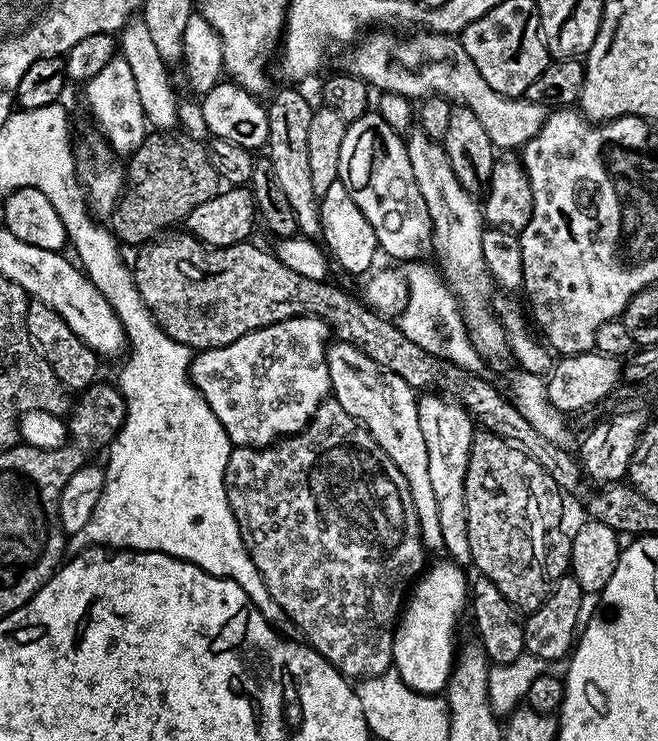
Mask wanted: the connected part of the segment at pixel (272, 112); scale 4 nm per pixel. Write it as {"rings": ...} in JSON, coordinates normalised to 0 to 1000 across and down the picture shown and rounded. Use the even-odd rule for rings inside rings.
{"rings":[[[438,116],[444,119],[432,119],[419,130],[415,140],[406,142],[407,148],[407,193],[404,196],[404,206],[407,205],[407,216],[413,220],[410,225],[415,242],[429,251],[429,256],[435,260],[435,267],[441,271],[441,278],[447,282],[447,294],[453,294],[453,305],[456,306],[454,317],[464,321],[480,321],[488,317],[486,312],[486,271],[477,256],[477,244],[471,236],[471,206],[470,206],[470,177],[471,159],[477,150],[477,140],[473,140],[459,126],[454,117]]]}

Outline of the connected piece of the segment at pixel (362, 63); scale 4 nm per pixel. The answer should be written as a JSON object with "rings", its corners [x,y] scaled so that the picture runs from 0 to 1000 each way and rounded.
{"rings":[[[571,43],[559,50],[555,47],[533,66],[536,70],[529,81],[527,96],[567,120],[603,124],[606,130],[617,130],[628,138],[658,127],[673,130],[676,135],[698,138],[704,144],[720,148],[720,154],[737,171],[739,181],[745,181],[745,192],[754,202],[795,201],[802,189],[812,186],[818,175],[824,175],[836,155],[834,146],[795,132],[764,130],[752,124],[739,105],[726,100],[726,89],[714,84],[714,73],[708,73],[705,59],[698,51],[679,43],[628,43],[632,45],[616,54],[606,54],[596,43]]]}

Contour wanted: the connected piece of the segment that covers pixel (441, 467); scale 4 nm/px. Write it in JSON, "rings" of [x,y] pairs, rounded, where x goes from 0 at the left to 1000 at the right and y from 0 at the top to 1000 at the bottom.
{"rings":[[[644,532],[637,536],[632,541],[635,548],[635,575],[641,575],[641,591],[647,596],[647,614],[653,623],[653,650],[660,650],[660,672],[666,672],[666,704],[672,710],[672,731],[675,733],[675,745],[682,750],[685,760],[696,761],[701,764],[716,762],[717,749],[714,748],[714,715],[710,710],[708,702],[708,640],[711,638],[711,625],[714,623],[714,613],[717,611],[717,590],[720,587],[720,567],[716,560],[713,560],[710,552],[705,551],[691,538],[682,537],[675,532]]]}

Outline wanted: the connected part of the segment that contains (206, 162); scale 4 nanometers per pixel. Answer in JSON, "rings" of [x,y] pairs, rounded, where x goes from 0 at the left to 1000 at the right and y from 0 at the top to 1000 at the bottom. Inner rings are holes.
{"rings":[[[237,175],[229,181],[220,182],[219,190],[211,194],[207,200],[207,204],[199,206],[198,215],[201,217],[193,217],[191,221],[191,247],[188,251],[188,258],[184,263],[182,270],[176,274],[176,281],[170,285],[167,293],[167,312],[172,318],[176,320],[178,325],[184,331],[193,332],[193,329],[204,329],[204,332],[214,332],[223,328],[226,324],[233,323],[239,316],[248,314],[251,310],[260,309],[263,305],[272,304],[267,302],[272,300],[284,298],[289,283],[295,283],[295,278],[307,278],[307,273],[313,273],[319,267],[325,267],[330,262],[337,258],[337,242],[331,235],[331,229],[325,227],[321,221],[321,216],[316,212],[315,198],[309,193],[305,196],[298,189],[290,189],[286,184],[261,184],[267,181],[257,181],[249,175]]]}

